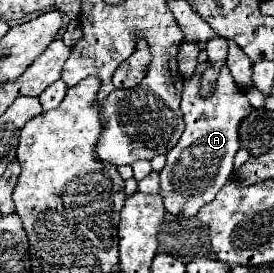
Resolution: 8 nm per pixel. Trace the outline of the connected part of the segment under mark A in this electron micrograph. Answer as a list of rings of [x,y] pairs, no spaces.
[[[224,65],[215,83],[215,89],[206,98],[200,96],[201,78],[184,80],[180,109],[185,130],[179,143],[167,153],[167,165],[161,175],[161,197],[171,215],[193,217],[203,205],[215,199],[221,187],[233,175],[233,159],[239,151],[239,125],[251,113],[245,91],[237,87],[227,65]]]

